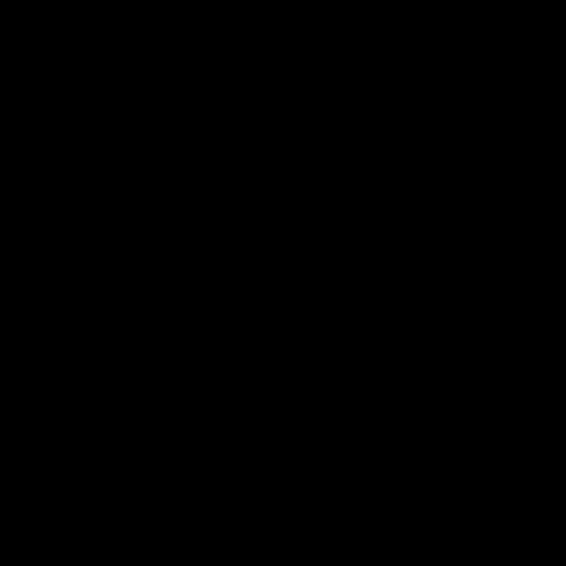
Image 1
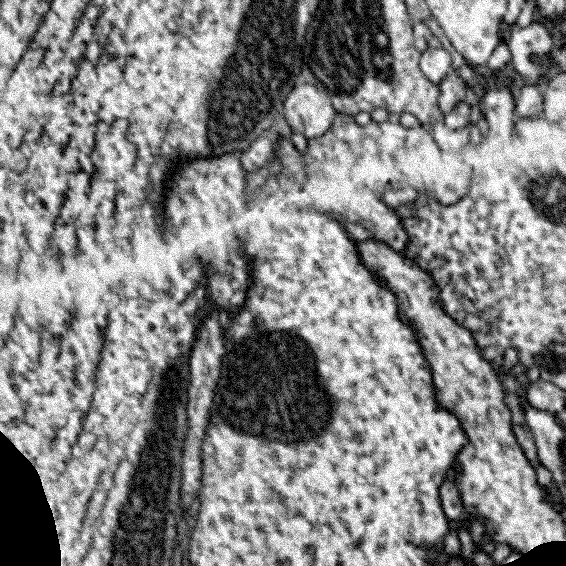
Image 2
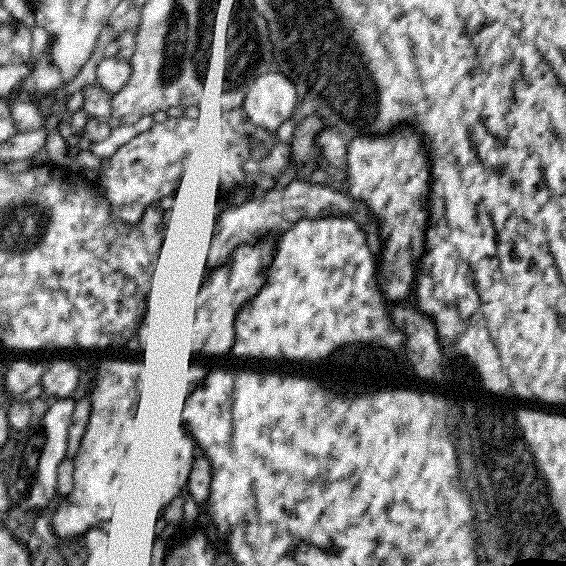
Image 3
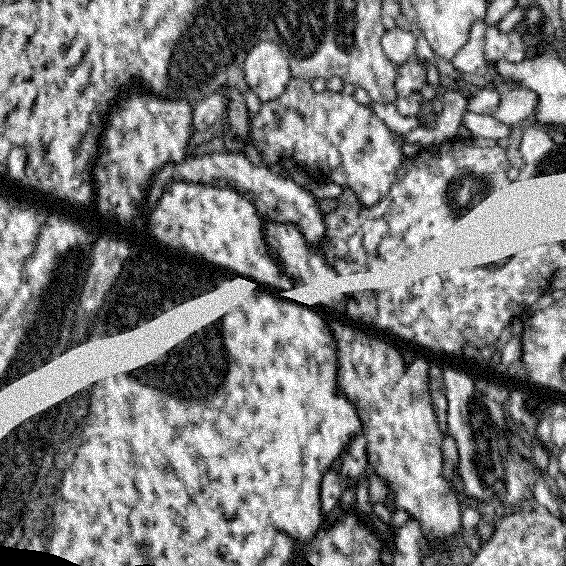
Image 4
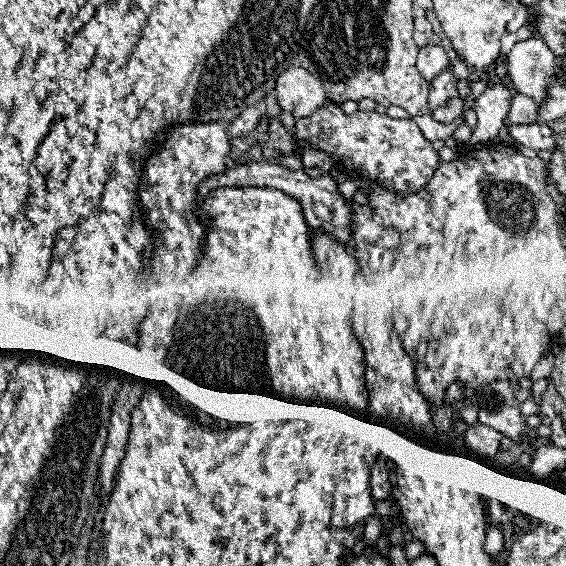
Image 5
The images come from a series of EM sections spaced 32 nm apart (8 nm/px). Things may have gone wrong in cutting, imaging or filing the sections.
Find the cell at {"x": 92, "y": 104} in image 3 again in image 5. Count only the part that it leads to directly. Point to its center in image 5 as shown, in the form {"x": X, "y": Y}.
{"x": 444, "y": 86}

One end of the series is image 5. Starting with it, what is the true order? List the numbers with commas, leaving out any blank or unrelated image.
5, 2, 4, 3

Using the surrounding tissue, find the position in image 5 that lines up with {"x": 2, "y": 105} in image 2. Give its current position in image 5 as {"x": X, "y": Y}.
{"x": 0, "y": 33}

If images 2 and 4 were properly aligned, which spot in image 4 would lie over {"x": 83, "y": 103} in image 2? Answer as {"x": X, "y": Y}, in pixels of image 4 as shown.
{"x": 50, "y": 10}

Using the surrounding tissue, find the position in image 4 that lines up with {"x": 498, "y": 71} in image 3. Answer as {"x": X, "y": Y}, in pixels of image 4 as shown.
{"x": 55, "y": 5}

